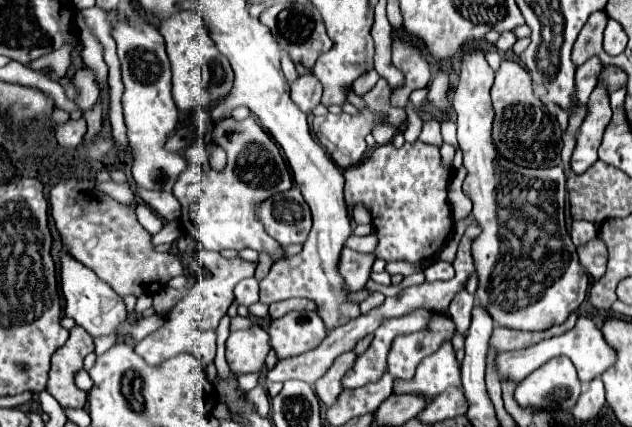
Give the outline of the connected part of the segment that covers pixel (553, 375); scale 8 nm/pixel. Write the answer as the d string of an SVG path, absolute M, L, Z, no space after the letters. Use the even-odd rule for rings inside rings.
M565 356L552 358L532 372L516 389L514 397L522 407L570 409L582 393L576 369Z

